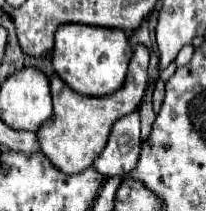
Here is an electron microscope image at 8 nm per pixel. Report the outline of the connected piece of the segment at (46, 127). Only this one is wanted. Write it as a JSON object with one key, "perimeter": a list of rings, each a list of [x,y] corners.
{"perimeter":[[[137,45],[133,59],[129,63],[125,85],[117,93],[105,95],[105,97],[87,97],[87,95],[75,93],[63,83],[59,75],[53,75],[49,79],[49,85],[53,91],[53,115],[51,115],[51,121],[45,121],[41,125],[41,129],[37,131],[37,137],[39,137],[41,151],[55,167],[59,167],[59,171],[63,171],[65,175],[81,173],[83,169],[93,165],[93,161],[99,157],[99,153],[107,143],[113,123],[125,117],[127,113],[133,113],[135,109],[139,109],[149,83],[147,67],[149,67],[149,53],[143,45]]]}

